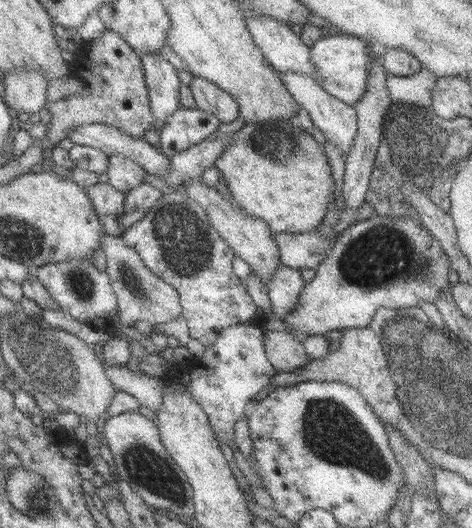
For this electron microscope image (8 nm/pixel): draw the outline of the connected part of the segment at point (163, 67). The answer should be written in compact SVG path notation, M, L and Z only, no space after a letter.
M159 53L140 55L146 83L149 89L150 105L156 122L156 130L166 125L169 116L181 108L178 70Z

